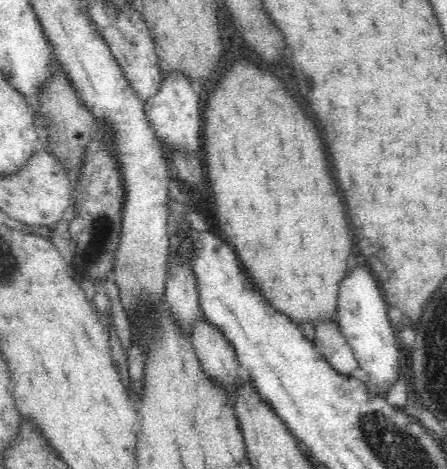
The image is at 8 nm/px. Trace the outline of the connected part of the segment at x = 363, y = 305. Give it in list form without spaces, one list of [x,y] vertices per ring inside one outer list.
[[[368,266],[350,268],[341,280],[337,298],[336,319],[346,342],[352,347],[358,366],[376,379],[370,390],[377,393],[378,387],[389,387],[402,374],[402,356],[398,352],[398,336],[386,315],[388,307],[378,279]]]

